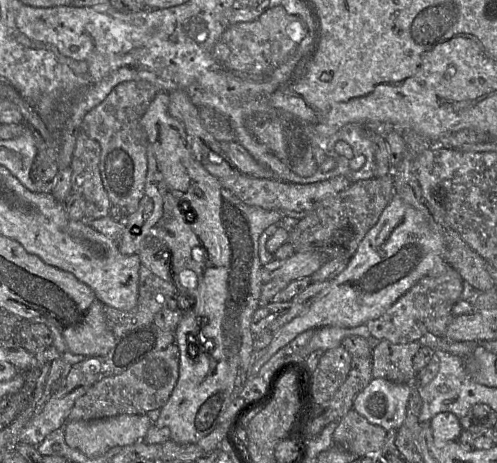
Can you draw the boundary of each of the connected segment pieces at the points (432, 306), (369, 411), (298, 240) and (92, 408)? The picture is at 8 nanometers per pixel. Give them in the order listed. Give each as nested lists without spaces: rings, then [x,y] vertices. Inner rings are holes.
[[[449,264],[438,275],[425,276],[402,295],[383,315],[368,321],[370,334],[377,340],[388,340],[394,344],[422,341],[426,338],[427,323],[430,320],[448,316],[453,306],[461,299],[464,280]]]
[[[372,378],[354,398],[353,409],[387,432],[398,430],[406,418],[412,383]]]
[[[392,179],[358,181],[331,198],[323,200],[300,220],[290,220],[288,242],[295,253],[315,253],[324,261],[334,258],[350,259],[367,232],[376,225],[394,193]]]
[[[176,343],[149,354],[124,372],[106,377],[79,397],[67,421],[94,420],[122,414],[145,414],[161,409],[168,401],[179,378],[180,351]]]

